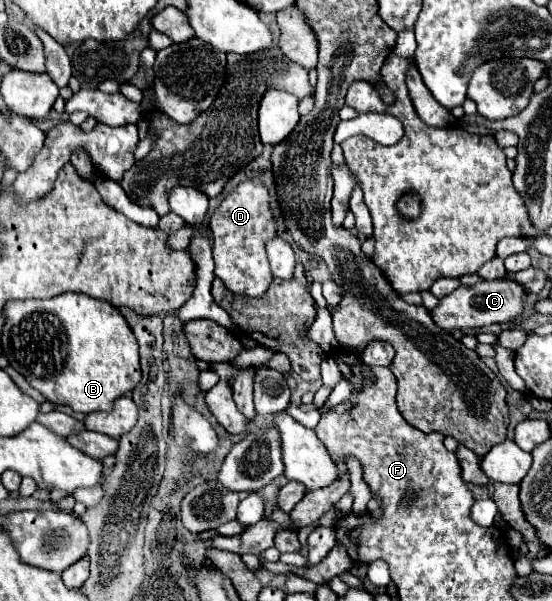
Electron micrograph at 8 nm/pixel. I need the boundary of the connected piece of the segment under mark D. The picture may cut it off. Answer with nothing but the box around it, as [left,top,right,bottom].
[210,179,276,297]

